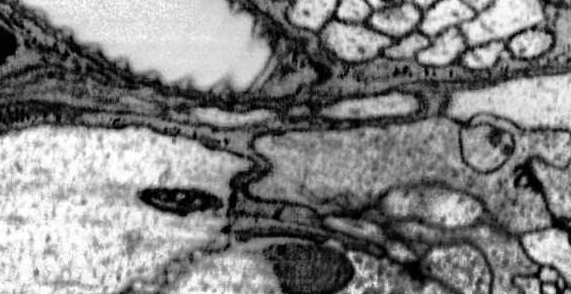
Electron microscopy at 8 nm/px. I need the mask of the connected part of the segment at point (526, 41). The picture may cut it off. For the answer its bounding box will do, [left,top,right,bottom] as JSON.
[508,29,554,59]

